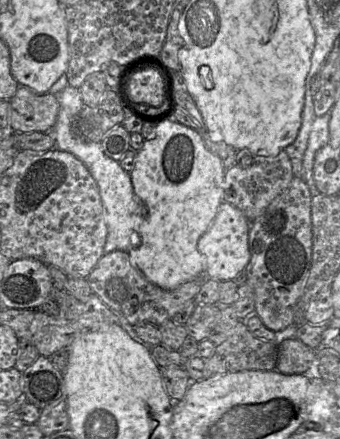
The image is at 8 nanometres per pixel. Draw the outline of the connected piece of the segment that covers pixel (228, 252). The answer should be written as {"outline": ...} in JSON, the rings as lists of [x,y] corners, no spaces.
{"outline":[[[223,201],[208,230],[200,237],[197,247],[205,258],[205,276],[219,282],[234,280],[251,259],[249,249],[250,221],[241,210]]]}

